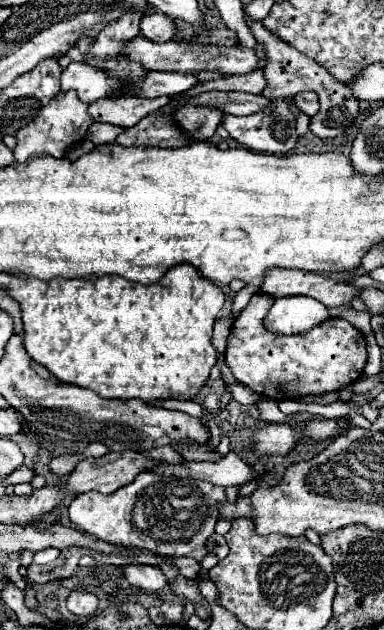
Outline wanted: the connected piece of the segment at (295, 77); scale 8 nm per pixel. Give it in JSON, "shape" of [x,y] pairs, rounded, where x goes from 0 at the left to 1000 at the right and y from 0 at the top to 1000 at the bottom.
{"shape":[[[651,27],[641,30],[641,37],[651,40],[667,65],[693,75],[693,87],[698,87],[698,103],[688,110],[693,138],[688,138],[688,144],[677,151],[703,157],[703,154],[760,154],[760,151],[771,151],[781,144],[823,144],[828,154],[833,154],[833,176],[813,186],[807,208],[818,214],[828,214],[828,217],[880,217],[880,214],[891,214],[896,205],[911,202],[917,192],[932,183],[932,170],[938,170],[932,157],[917,154],[917,151],[901,154],[901,135],[896,132],[875,129],[839,103],[828,103],[807,90],[776,84],[766,75],[729,65],[703,49],[693,49],[682,37],[656,33]]]}

